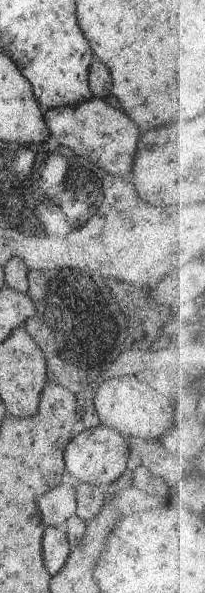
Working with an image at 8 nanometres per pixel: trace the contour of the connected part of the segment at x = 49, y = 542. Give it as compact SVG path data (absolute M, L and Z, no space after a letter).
M46 527L42 536L43 560L50 575L56 575L65 566L70 553L65 528Z

